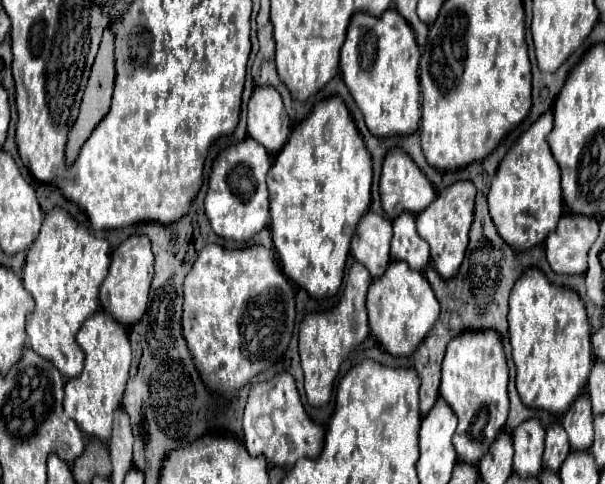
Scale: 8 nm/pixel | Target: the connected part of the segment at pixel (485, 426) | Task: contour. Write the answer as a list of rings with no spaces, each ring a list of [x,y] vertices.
[[[464,331],[448,343],[442,363],[440,397],[458,417],[458,427],[454,431],[454,449],[458,453],[458,461],[478,465],[506,425],[510,401],[506,391],[508,365],[504,361],[506,357],[502,341],[498,333],[492,331]]]

